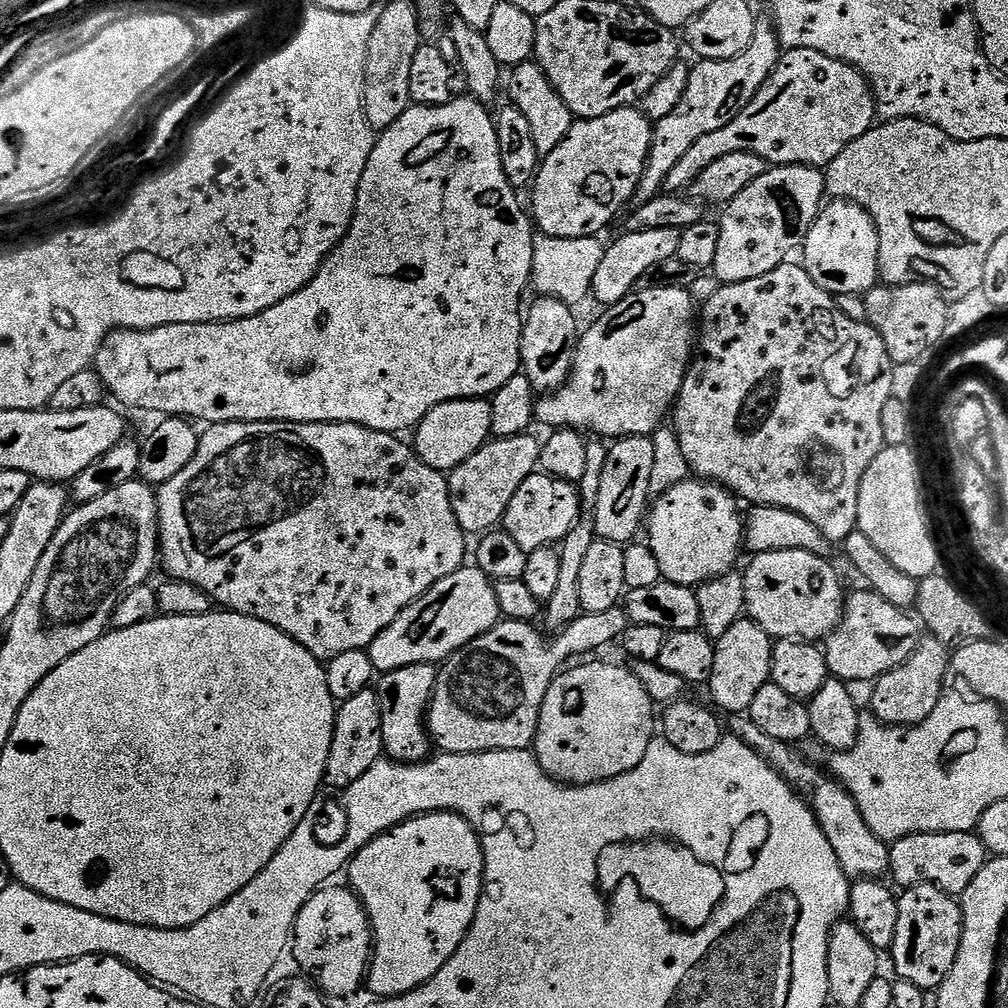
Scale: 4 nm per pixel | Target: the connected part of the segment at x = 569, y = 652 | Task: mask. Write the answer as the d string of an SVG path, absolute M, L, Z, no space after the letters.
M620 606L602 610L602 614L580 614L577 617L577 620L570 621L557 636L552 636L549 640L544 640L543 634L535 628L535 623L504 618L489 632L443 661L436 673L436 689L432 692L432 703L428 706L426 717L431 743L435 747L437 744L440 747L437 749L444 754L506 750L523 752L531 749L536 739L542 702L561 669L577 658L587 657L584 656L587 652L596 652L607 644L615 645L630 623Z

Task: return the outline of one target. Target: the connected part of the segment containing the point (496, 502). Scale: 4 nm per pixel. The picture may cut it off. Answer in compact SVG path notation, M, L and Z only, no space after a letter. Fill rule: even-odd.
M532 434L492 438L451 472L448 476L450 502L464 533L484 534L503 521L506 506L510 506L510 498L518 494L518 486L537 471L540 445L541 441L535 440Z

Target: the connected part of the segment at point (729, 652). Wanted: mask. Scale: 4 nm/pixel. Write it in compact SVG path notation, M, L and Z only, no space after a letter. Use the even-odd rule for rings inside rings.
M742 618L722 634L722 638L715 641L714 670L710 674L706 685L707 691L712 691L711 703L721 713L747 713L750 702L758 695L758 690L766 686L772 679L772 646L774 640L750 618Z

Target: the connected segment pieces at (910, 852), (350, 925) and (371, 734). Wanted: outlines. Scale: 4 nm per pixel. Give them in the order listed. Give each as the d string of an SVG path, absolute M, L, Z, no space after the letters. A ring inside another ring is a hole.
M975 831L919 832L891 841L888 853L888 872L892 876L891 883L897 889L907 890L919 884L932 884L953 898L959 897L966 890L966 886L974 882L974 878L984 869L986 863L984 844Z
M332 886L318 890L299 912L292 931L300 966L316 975L331 992L351 992L357 982L364 982L374 950L371 924L361 918L359 909L353 910L359 907L359 899L345 892L336 892Z
M369 690L362 694L354 694L354 698L343 701L336 709L336 725L334 738L330 746L330 758L326 758L324 784L327 787L343 790L354 786L374 762L385 755L382 742L382 718L378 710L378 698L375 691Z

